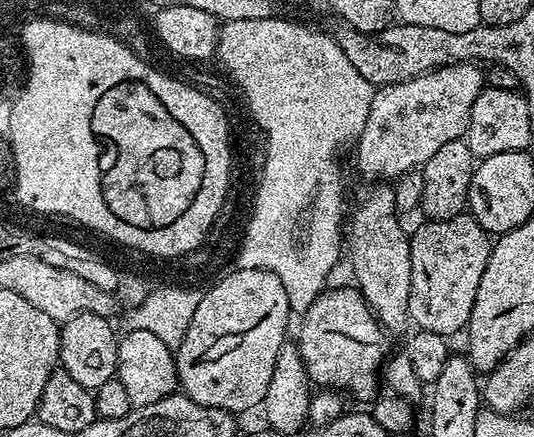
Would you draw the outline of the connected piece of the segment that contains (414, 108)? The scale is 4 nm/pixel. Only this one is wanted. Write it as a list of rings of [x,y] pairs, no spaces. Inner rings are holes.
[[[460,61],[457,65],[444,65],[415,79],[407,79],[403,83],[380,86],[371,99],[367,123],[355,142],[358,171],[365,177],[377,177],[373,179],[396,179],[407,171],[421,169],[427,163],[427,159],[431,159],[431,155],[439,151],[439,147],[464,138],[471,119],[471,107],[475,107],[475,99],[486,85],[485,74],[480,64]]]

